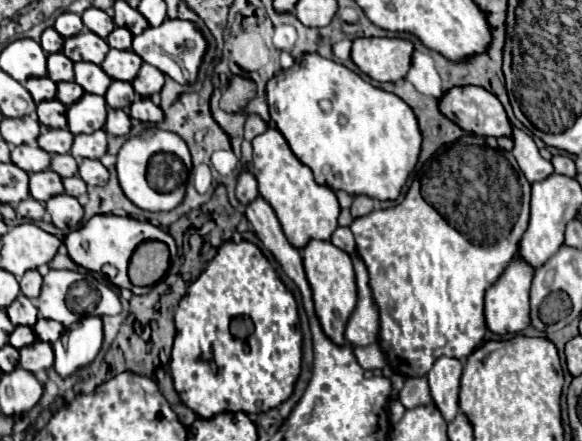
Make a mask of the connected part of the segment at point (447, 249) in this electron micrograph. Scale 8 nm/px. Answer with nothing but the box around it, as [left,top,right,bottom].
[350,134,531,376]

